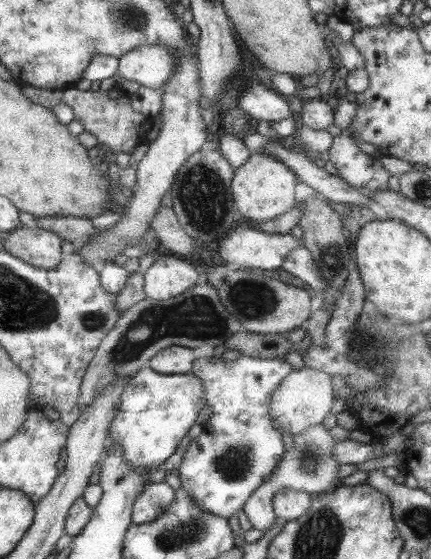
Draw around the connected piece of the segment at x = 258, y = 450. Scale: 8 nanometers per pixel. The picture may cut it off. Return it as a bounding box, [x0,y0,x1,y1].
[177,356,292,519]

